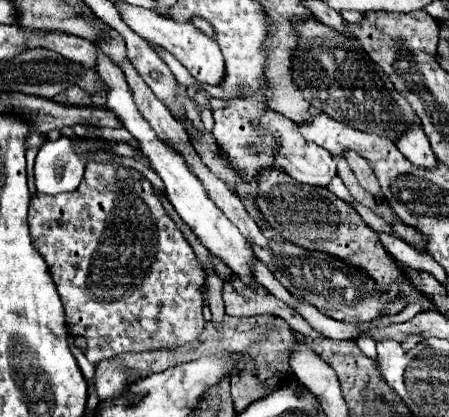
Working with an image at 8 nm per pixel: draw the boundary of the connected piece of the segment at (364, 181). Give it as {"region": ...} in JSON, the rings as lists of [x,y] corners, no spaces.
{"region":[[[348,151],[348,153],[344,153],[344,155],[346,155],[348,163],[350,163],[350,169],[352,169],[354,175],[358,177],[360,185],[362,185],[368,193],[372,193],[374,197],[378,197],[378,199],[382,199],[382,201],[386,203],[386,197],[380,193],[380,185],[378,185],[378,181],[376,181],[376,175],[372,173],[372,169],[370,169],[370,165],[364,161],[364,157],[360,157],[360,155],[354,153],[354,151]]]}

